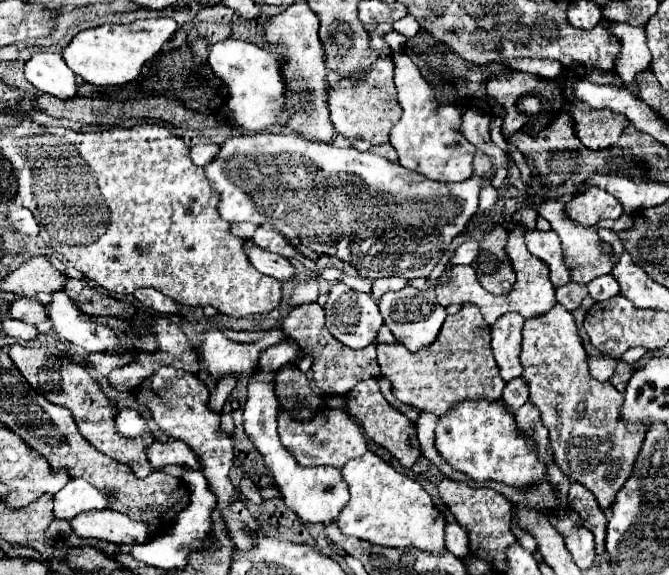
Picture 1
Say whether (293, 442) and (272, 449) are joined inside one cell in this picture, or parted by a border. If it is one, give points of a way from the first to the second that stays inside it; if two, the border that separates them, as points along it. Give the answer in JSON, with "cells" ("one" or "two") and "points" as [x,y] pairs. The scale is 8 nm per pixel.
{"cells":"two","points":[[280,408],[277,413],[279,439],[282,446],[296,459],[296,462],[303,467],[328,465],[340,469]]}

